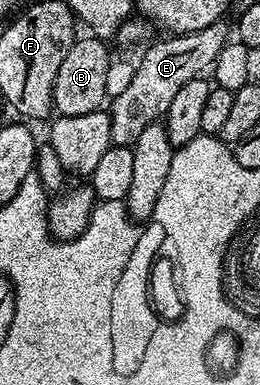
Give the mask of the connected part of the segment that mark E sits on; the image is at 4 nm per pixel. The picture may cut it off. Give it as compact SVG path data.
M224 19L216 20L203 30L173 34L165 38L169 40L161 40L158 44L150 43L144 49L146 52L142 54L133 77L126 82L125 89L113 102L110 101L112 145L131 146L135 138L139 138L139 134L147 130L147 126L158 123L164 117L167 106L171 106L176 92L183 85L212 69L213 63L219 58L219 50L223 50L223 46L231 40L230 25L228 28L225 23Z

